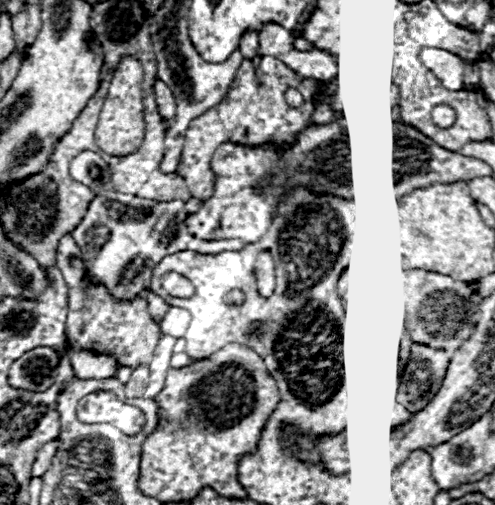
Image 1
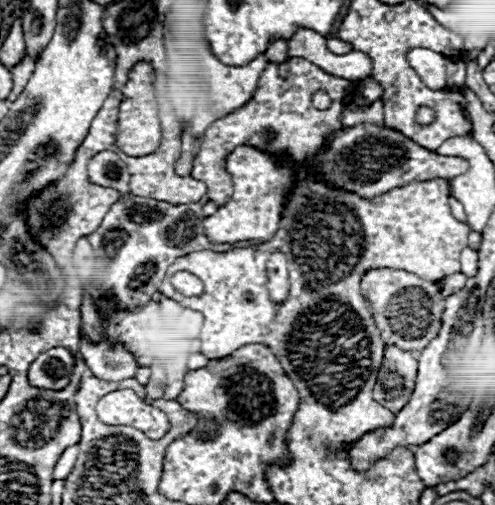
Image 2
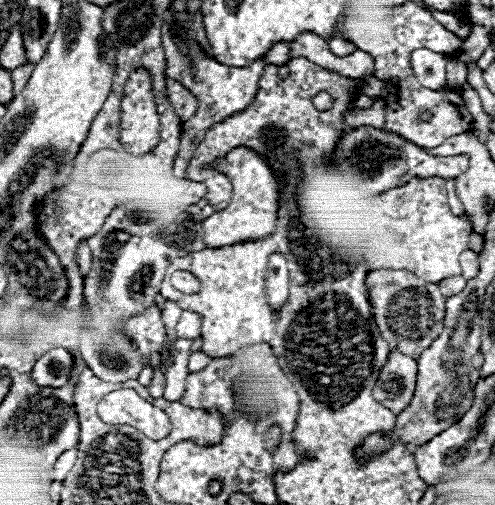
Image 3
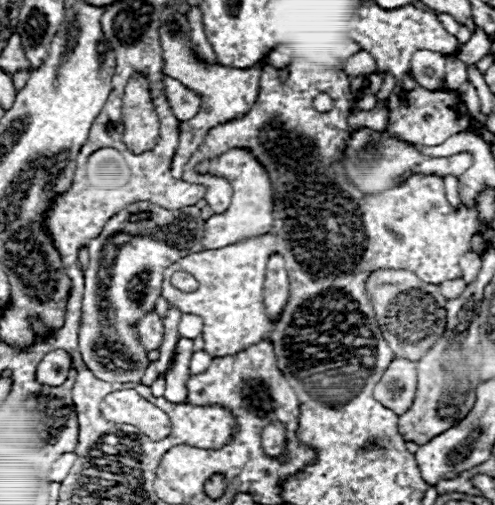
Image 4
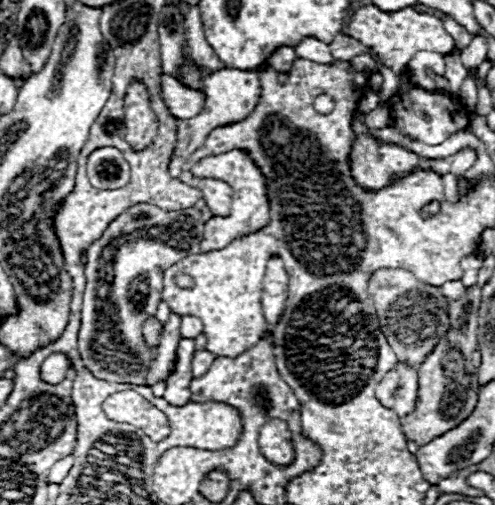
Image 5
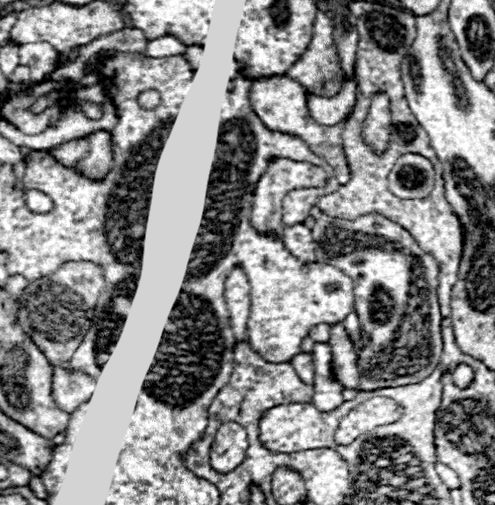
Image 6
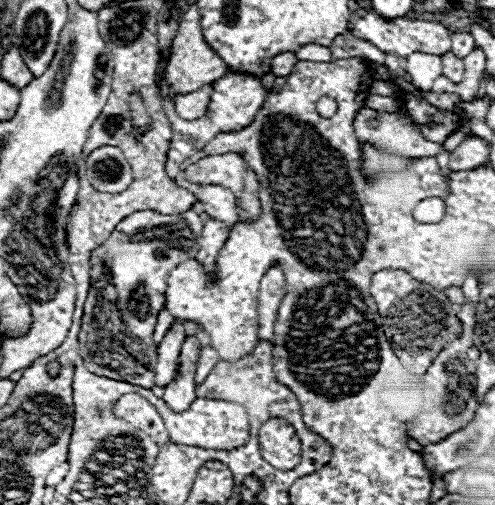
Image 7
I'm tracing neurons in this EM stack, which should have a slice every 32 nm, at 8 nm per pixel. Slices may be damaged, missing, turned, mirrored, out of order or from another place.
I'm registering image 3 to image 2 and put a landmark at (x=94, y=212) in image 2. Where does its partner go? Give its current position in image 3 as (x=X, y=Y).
(x=94, y=212)

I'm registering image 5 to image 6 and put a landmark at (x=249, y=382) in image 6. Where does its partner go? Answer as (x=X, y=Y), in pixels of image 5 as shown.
(x=257, y=378)

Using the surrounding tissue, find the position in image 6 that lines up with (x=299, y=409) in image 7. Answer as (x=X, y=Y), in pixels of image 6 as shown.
(x=209, y=413)

